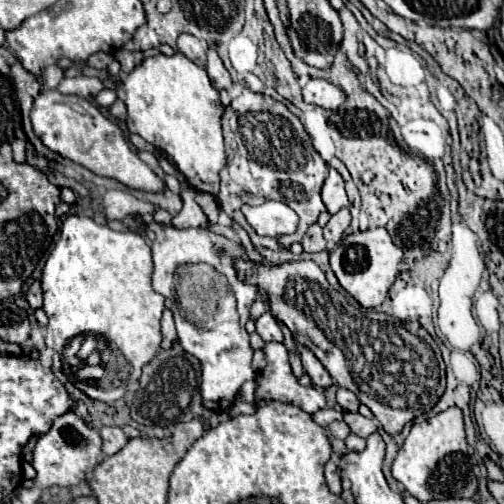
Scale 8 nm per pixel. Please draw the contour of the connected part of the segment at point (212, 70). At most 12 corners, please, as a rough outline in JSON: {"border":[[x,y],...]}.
{"border":[[216,44],[208,46],[206,70],[218,90],[230,88],[232,80],[224,68]]}

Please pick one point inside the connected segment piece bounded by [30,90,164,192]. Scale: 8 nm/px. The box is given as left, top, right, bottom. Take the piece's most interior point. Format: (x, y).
(76, 129)

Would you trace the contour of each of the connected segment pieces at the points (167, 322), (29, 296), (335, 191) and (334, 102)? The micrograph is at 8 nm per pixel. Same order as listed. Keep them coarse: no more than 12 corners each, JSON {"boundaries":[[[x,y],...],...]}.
{"boundaries":[[[165,308],[161,318],[162,348],[176,340],[173,314]],[[30,284],[26,300],[32,310],[42,308],[42,286]],[[334,168],[322,186],[330,214],[348,206],[344,180]],[[322,78],[302,88],[304,102],[336,110],[346,100],[340,86]]]}

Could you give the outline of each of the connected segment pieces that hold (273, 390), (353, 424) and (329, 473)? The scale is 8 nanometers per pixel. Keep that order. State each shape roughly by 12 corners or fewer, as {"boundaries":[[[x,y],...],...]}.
{"boundaries":[[[268,342],[256,400],[282,400],[310,414],[322,390],[298,384],[284,344]],[[345,412],[351,433],[368,438],[376,424],[362,414]],[[326,464],[326,482],[334,494],[342,492],[340,470]]]}

